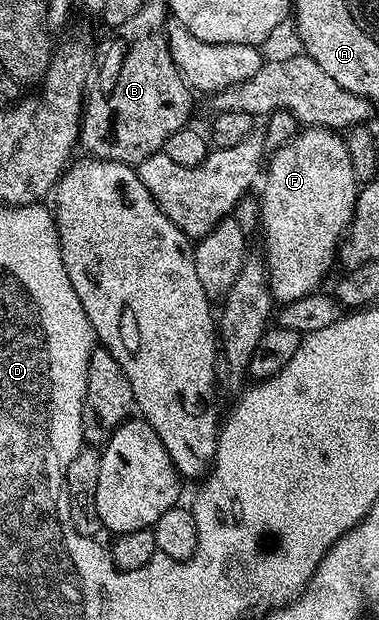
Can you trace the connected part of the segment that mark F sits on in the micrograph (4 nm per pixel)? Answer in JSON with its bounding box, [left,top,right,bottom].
[261,128,360,303]

